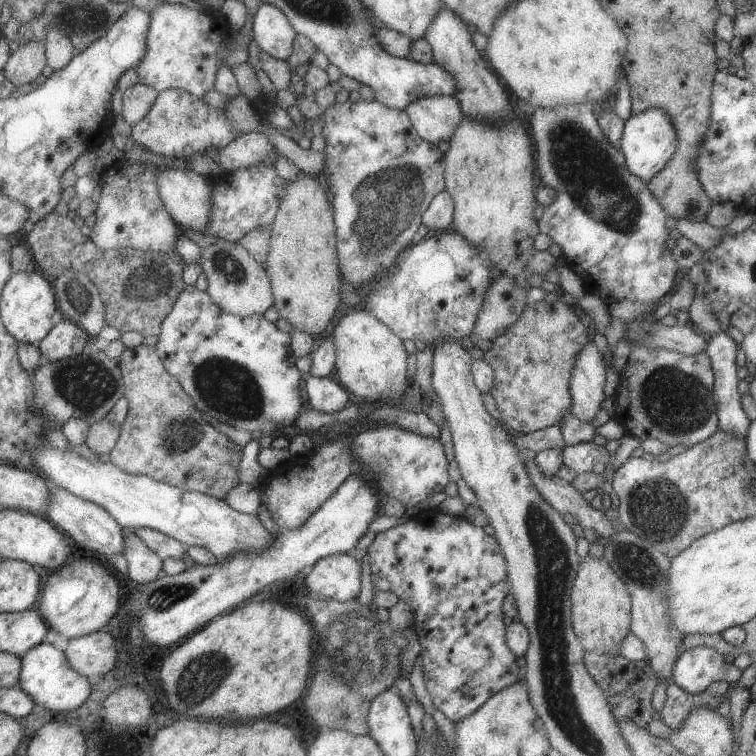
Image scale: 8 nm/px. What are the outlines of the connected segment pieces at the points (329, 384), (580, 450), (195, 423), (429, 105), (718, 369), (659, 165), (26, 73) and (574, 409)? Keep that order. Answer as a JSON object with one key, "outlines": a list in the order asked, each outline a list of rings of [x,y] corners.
{"outlines":[[[[309,376],[305,380],[307,390],[307,402],[311,410],[333,414],[343,412],[347,402],[347,388],[343,388],[339,382],[331,380],[329,376]]],[[[593,442],[563,448],[563,466],[571,468],[575,474],[603,476],[609,458],[611,452],[607,452],[603,446],[595,446]]],[[[143,344],[135,348],[125,348],[117,364],[121,368],[121,376],[125,382],[125,398],[129,400],[129,412],[125,422],[121,424],[121,434],[113,450],[109,452],[111,462],[117,468],[133,476],[147,476],[157,482],[169,484],[173,488],[187,490],[187,492],[201,492],[217,500],[223,500],[235,486],[241,484],[239,462],[243,458],[243,448],[233,440],[229,440],[219,430],[215,430],[209,424],[209,420],[201,418],[201,412],[197,410],[191,396],[179,386],[177,378],[163,368],[155,348]]],[[[451,96],[419,98],[411,102],[405,112],[417,134],[431,144],[437,140],[449,140],[453,136],[453,130],[463,120],[461,106],[457,98]]],[[[721,330],[719,334],[711,336],[709,338],[709,344],[707,344],[707,350],[705,354],[709,356],[711,360],[711,368],[715,372],[715,386],[713,386],[713,398],[715,398],[715,404],[717,404],[717,418],[719,418],[719,430],[727,432],[727,434],[735,434],[737,438],[747,438],[747,430],[749,430],[749,416],[745,414],[743,406],[741,406],[741,394],[737,392],[737,366],[735,366],[735,352],[737,352],[739,344],[733,342],[729,338],[729,334],[725,330]]],[[[645,110],[641,114],[631,114],[631,118],[625,120],[625,128],[623,128],[619,146],[621,146],[619,148],[621,154],[625,156],[627,170],[647,184],[673,158],[675,148],[677,148],[677,134],[673,130],[673,122],[669,120],[669,116],[663,110]]],[[[29,40],[23,46],[13,46],[13,54],[5,62],[3,72],[5,72],[5,80],[9,80],[19,88],[19,84],[33,82],[45,66],[47,66],[45,42]]],[[[589,338],[577,352],[569,382],[571,414],[583,420],[585,424],[591,424],[593,416],[601,410],[603,382],[605,382],[603,358]]]]}

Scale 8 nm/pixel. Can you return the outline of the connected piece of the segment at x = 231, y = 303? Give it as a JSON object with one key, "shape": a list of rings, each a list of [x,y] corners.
{"shape":[[[217,240],[207,248],[201,248],[201,270],[207,276],[207,294],[211,300],[227,314],[235,316],[263,316],[267,308],[273,306],[271,280],[267,270],[255,262],[247,250],[239,244]]]}

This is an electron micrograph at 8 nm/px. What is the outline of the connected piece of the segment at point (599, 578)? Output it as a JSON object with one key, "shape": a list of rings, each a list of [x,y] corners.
{"shape":[[[587,554],[579,562],[571,588],[571,626],[583,646],[583,652],[619,656],[617,648],[631,626],[631,598],[625,584],[605,558],[589,558]]]}

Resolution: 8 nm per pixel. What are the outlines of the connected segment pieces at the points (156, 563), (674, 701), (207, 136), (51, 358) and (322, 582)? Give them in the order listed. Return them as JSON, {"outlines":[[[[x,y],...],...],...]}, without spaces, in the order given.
{"outlines":[[[[121,530],[125,536],[125,544],[127,548],[123,550],[127,566],[129,566],[129,580],[133,580],[139,586],[145,586],[149,582],[155,582],[159,572],[163,570],[163,560],[159,558],[159,554],[155,554],[153,550],[149,550],[145,546],[145,542],[141,542],[131,530]]],[[[667,684],[667,698],[665,704],[659,712],[661,722],[669,728],[669,730],[677,730],[683,720],[689,716],[691,710],[695,708],[709,708],[709,710],[719,710],[723,698],[711,698],[705,692],[693,696],[687,694],[685,690],[681,690],[677,684]]],[[[163,90],[157,94],[149,114],[139,120],[139,124],[131,126],[131,140],[145,150],[151,150],[157,156],[165,158],[183,158],[187,160],[191,154],[205,154],[205,148],[213,146],[215,150],[225,148],[237,136],[235,128],[231,128],[229,120],[223,116],[223,110],[205,110],[201,100],[185,90]]],[[[63,318],[41,342],[37,342],[37,348],[41,352],[43,362],[57,362],[81,354],[83,346],[89,340],[91,338],[85,334],[83,328]]],[[[335,554],[335,556],[327,556],[327,558],[315,562],[315,566],[305,572],[305,586],[311,596],[345,604],[359,596],[359,588],[361,588],[359,578],[361,578],[361,562],[357,562],[355,558],[351,558],[347,554]]]]}

